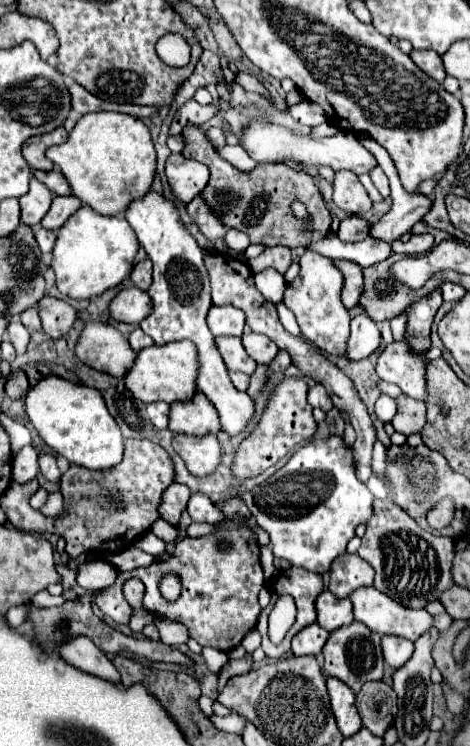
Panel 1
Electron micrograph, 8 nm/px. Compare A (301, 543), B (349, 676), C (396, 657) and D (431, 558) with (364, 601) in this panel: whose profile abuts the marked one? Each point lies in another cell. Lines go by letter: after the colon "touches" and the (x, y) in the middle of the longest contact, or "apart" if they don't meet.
A: apart
B: touches (368, 627)
C: touches (399, 636)
D: touches (396, 600)

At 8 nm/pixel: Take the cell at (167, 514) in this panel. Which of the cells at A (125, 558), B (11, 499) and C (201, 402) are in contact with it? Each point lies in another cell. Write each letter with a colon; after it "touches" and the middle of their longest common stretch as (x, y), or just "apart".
A: apart
B: touches (161, 499)
C: apart

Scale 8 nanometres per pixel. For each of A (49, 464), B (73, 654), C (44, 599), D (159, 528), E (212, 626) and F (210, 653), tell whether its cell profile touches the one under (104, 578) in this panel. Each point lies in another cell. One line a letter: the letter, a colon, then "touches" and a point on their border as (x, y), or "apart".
A: apart
B: apart
C: apart
D: apart
E: touches (110, 584)
F: apart

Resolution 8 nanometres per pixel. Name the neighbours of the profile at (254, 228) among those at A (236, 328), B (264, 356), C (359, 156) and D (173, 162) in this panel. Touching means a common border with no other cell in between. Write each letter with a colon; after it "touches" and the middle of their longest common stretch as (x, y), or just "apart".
A: apart
B: apart
C: touches (274, 163)
D: touches (203, 164)

